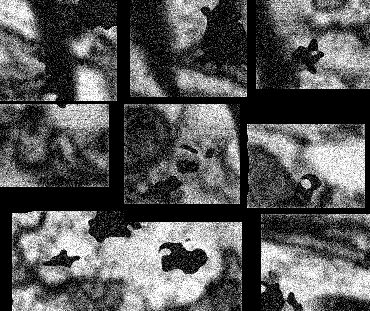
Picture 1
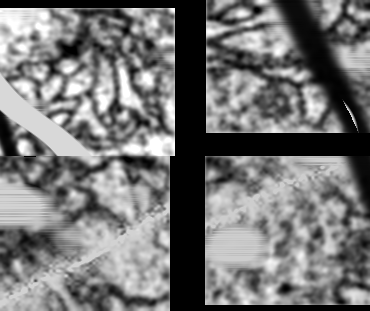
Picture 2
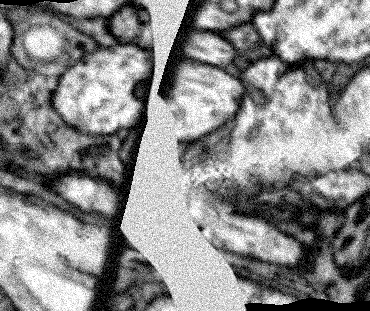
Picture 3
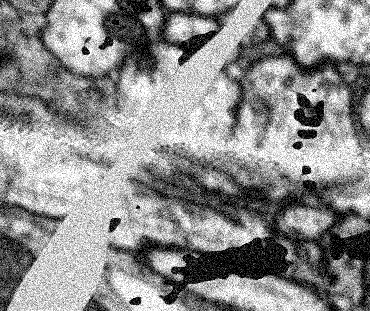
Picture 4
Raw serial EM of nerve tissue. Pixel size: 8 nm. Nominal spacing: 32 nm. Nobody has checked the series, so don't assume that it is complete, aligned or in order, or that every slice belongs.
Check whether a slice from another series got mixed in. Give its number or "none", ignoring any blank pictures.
2

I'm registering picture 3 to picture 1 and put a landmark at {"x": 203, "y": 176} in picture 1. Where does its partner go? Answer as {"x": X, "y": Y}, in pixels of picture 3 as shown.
{"x": 24, "y": 119}

